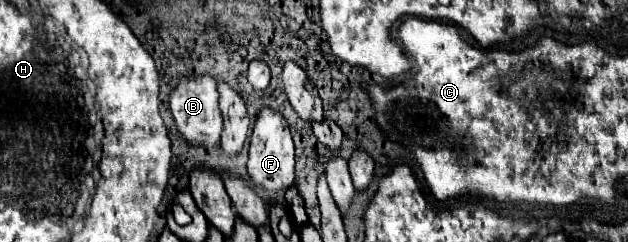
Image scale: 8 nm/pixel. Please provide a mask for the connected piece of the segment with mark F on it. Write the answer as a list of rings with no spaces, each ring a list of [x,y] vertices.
[[[262,109],[254,125],[254,131],[250,137],[248,175],[256,185],[276,193],[286,191],[294,183],[294,143],[290,137],[290,129],[286,119],[272,109]]]

